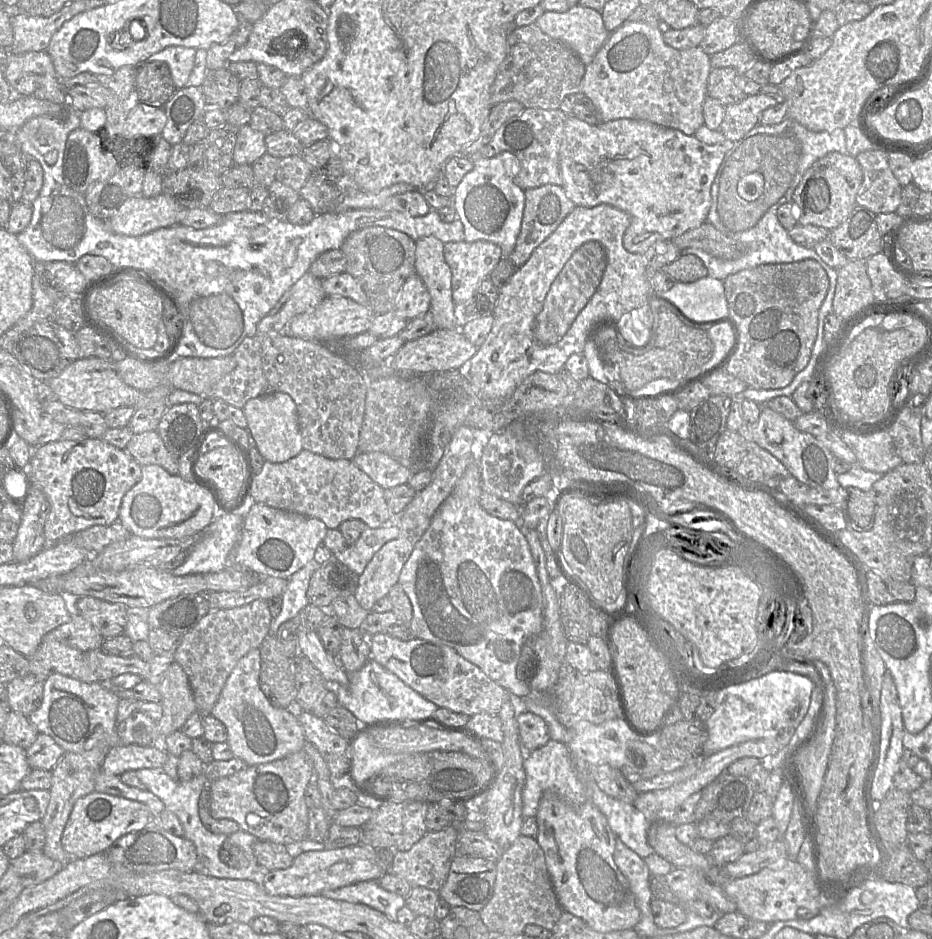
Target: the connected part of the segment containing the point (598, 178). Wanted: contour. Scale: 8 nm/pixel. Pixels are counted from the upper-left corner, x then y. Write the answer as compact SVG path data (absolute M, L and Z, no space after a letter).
M568 115L564 125L564 136L559 150L559 168L563 180L562 188L566 196L576 205L581 207L594 207L599 204L609 204L629 214L631 223L623 236L623 246L630 253L644 254L655 242L672 240L688 230L695 229L707 220L712 205L711 188L717 171L724 159L726 152L735 141L724 143L706 144L699 141L694 135L688 136L680 130L663 127L649 121L637 119L616 119L609 122L600 122L590 125L577 117Z

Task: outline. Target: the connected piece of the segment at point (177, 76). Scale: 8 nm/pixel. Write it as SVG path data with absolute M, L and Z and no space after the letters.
M170 46L157 52L144 63L164 61L168 64L176 89L184 88L190 78L195 63L196 49L182 46Z

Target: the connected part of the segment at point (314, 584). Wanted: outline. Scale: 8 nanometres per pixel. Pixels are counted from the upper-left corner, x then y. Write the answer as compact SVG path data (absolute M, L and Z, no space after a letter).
M333 556L313 573L307 589L308 604L328 610L338 598L354 595L359 575Z

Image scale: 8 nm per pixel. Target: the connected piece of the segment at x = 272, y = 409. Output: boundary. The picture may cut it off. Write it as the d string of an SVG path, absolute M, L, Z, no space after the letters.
M273 392L249 399L242 410L247 419L249 434L265 461L283 463L302 451L297 407L287 393Z

